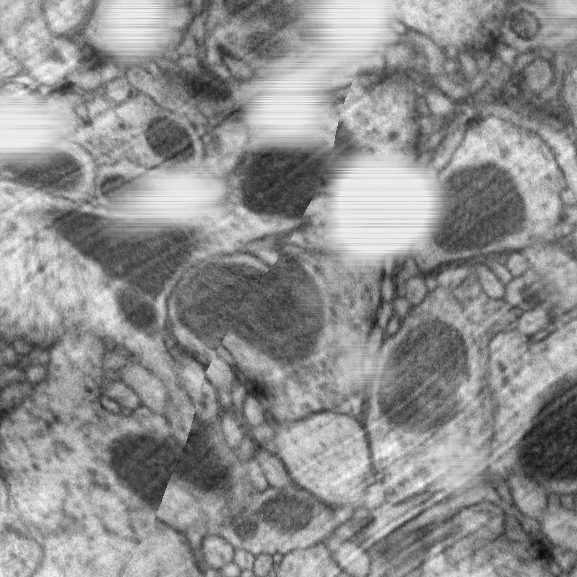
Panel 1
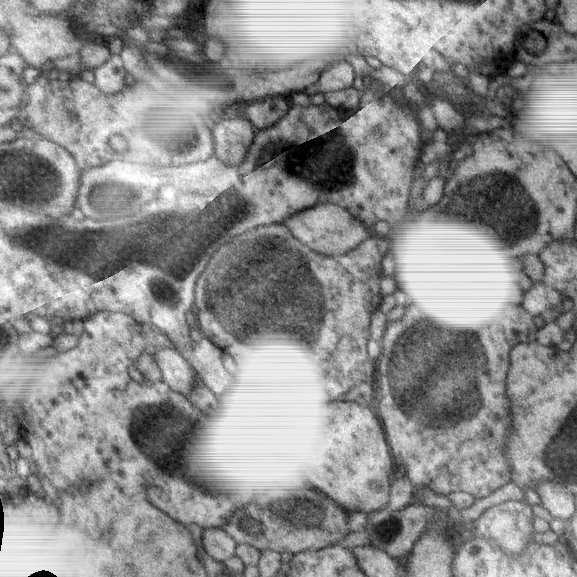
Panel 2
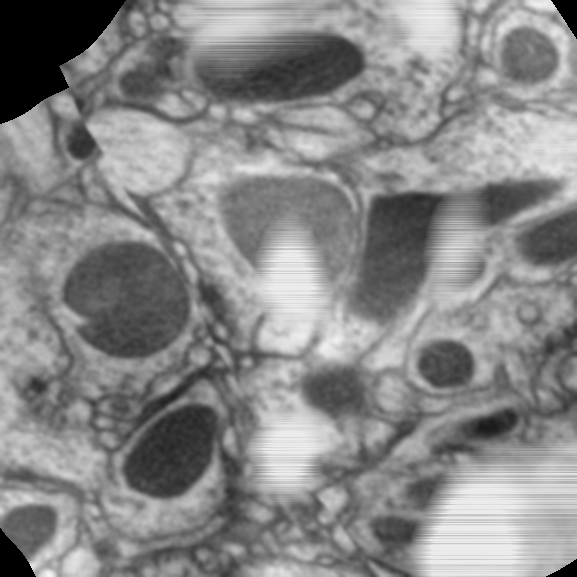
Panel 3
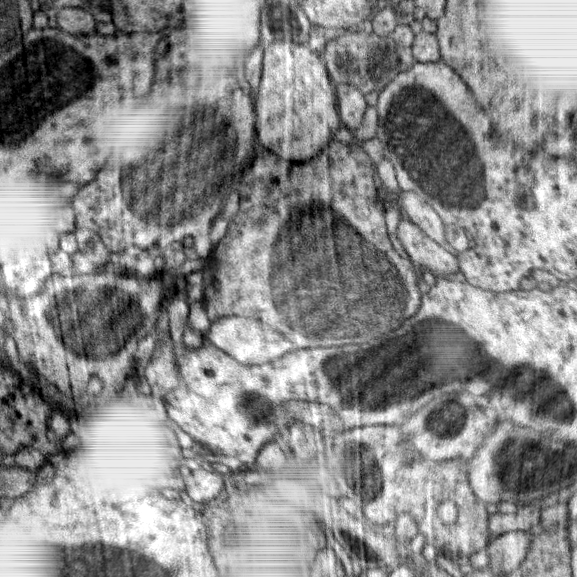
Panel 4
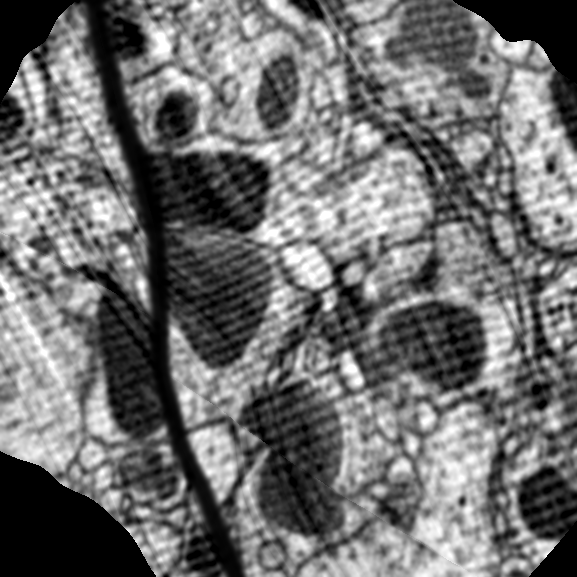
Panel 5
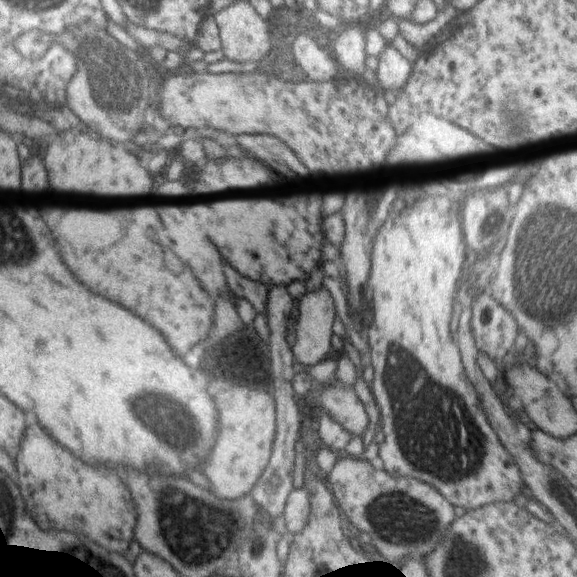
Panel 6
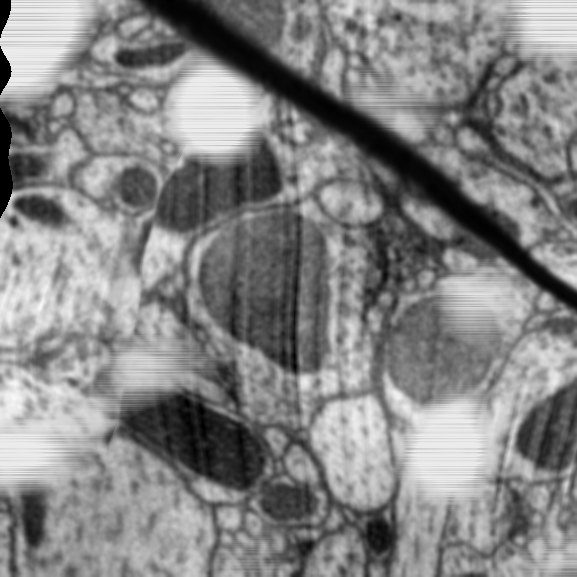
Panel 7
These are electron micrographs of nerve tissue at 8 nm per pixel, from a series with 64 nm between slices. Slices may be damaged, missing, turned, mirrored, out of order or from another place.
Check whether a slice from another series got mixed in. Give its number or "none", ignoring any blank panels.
6

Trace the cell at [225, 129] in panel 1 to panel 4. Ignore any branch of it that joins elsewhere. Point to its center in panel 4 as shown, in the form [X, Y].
[304, 439]

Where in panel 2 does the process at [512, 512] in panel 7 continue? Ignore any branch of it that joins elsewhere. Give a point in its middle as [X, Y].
[511, 525]

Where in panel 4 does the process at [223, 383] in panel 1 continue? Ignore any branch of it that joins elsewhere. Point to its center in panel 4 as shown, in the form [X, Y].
[433, 256]

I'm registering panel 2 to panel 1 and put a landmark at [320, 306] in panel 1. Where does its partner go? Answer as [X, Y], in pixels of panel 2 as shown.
[321, 298]

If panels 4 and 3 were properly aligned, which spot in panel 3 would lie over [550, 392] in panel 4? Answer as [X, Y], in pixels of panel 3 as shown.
[532, 188]

